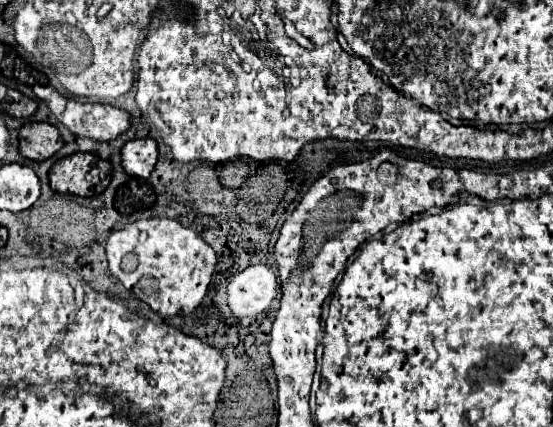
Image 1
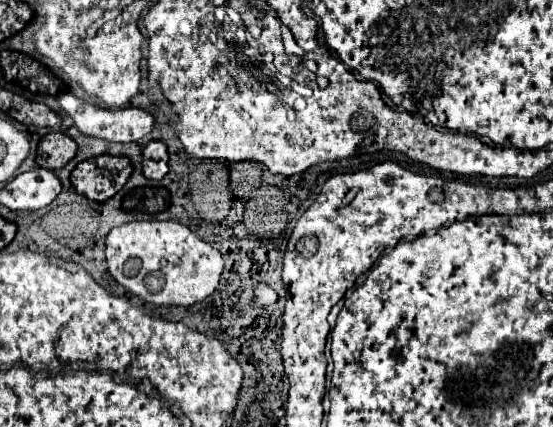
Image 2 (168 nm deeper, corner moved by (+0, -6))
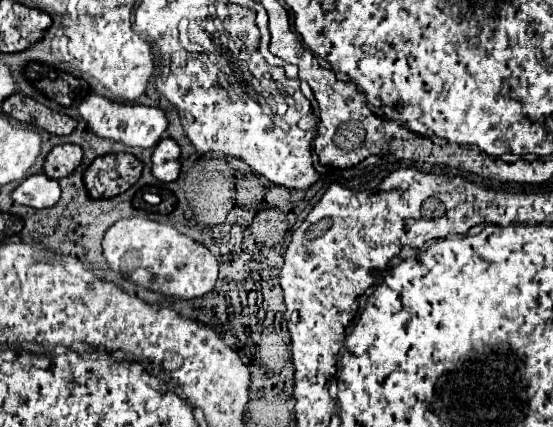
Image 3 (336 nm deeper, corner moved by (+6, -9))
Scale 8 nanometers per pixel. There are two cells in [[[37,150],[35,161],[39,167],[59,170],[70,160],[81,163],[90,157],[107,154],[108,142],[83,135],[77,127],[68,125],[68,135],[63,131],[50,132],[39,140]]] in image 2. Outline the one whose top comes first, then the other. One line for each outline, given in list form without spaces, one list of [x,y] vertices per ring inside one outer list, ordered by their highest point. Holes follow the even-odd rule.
[[[68,125],[68,136],[77,142],[77,155],[71,159],[72,163],[81,163],[80,161],[85,161],[86,159],[93,157],[95,158],[101,154],[107,154],[108,142],[103,139],[91,138],[83,133],[79,132],[77,127],[70,127]]]
[[[50,132],[39,140],[36,164],[43,169],[63,169],[77,155],[77,142],[65,132]]]

